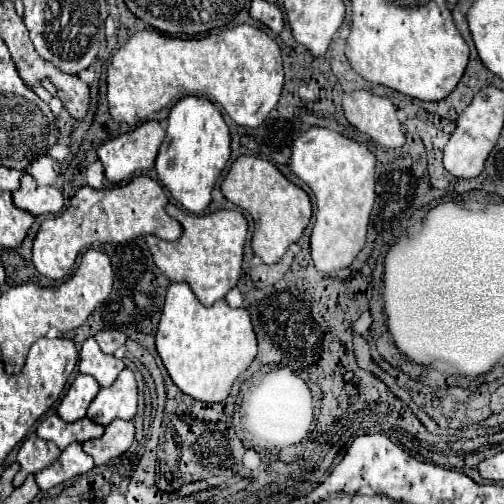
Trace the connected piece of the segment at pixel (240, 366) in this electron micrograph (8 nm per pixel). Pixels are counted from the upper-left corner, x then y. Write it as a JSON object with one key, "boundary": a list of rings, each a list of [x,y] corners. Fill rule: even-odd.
{"boundary":[[[172,282],[156,332],[156,350],[170,378],[184,394],[202,402],[224,402],[236,378],[256,358],[258,340],[244,308],[230,308],[226,300],[204,306],[192,294],[188,282]]]}

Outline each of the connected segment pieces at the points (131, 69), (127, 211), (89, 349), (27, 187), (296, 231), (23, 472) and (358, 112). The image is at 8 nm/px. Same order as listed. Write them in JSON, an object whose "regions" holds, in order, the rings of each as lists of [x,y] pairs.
{"regions":[[[[240,24],[206,38],[170,38],[156,30],[134,34],[108,64],[108,106],[116,122],[142,124],[182,96],[208,96],[246,128],[260,126],[278,104],[284,84],[280,46],[250,24]]],[[[136,176],[128,184],[110,186],[104,190],[94,190],[90,186],[82,186],[72,198],[70,206],[54,218],[48,218],[34,240],[32,262],[36,270],[52,280],[62,280],[68,276],[76,264],[78,254],[92,244],[106,242],[130,242],[134,238],[142,238],[154,234],[162,240],[180,238],[182,226],[172,216],[166,214],[168,196],[164,188],[150,176]]],[[[88,338],[80,350],[80,372],[94,376],[100,386],[110,386],[124,370],[124,362],[112,354],[104,354],[94,338]]],[[[22,174],[22,184],[16,192],[12,192],[12,198],[16,206],[28,210],[34,216],[56,214],[64,208],[62,192],[52,186],[40,186],[30,174]]],[[[240,156],[228,170],[222,182],[222,194],[236,206],[250,212],[256,220],[256,230],[252,236],[252,250],[262,258],[264,264],[278,262],[288,246],[296,242],[312,216],[310,196],[292,184],[272,162],[256,156]]],[[[30,434],[18,452],[18,462],[22,468],[14,478],[14,486],[20,486],[28,474],[36,474],[38,470],[44,470],[46,466],[50,466],[58,456],[60,456],[60,450],[54,442],[48,442],[38,438],[36,434]]],[[[354,90],[342,98],[344,114],[352,126],[368,134],[384,148],[400,148],[406,142],[402,124],[396,116],[396,106],[368,90]]]]}

